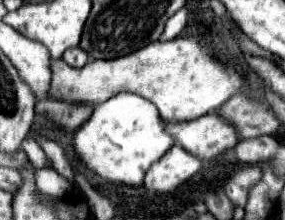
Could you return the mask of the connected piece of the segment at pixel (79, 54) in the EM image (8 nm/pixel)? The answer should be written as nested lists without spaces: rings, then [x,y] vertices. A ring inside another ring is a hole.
[[[70,48],[64,52],[64,62],[68,62],[74,68],[82,68],[88,62],[88,54],[82,48]]]

